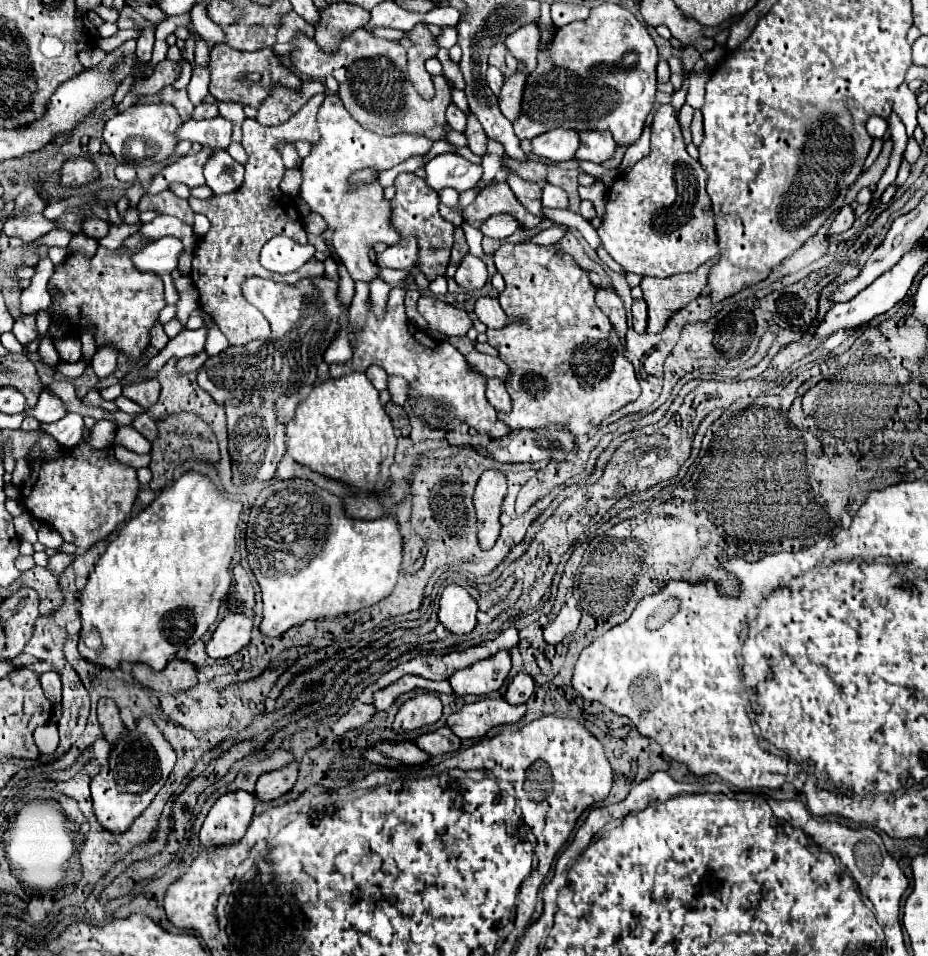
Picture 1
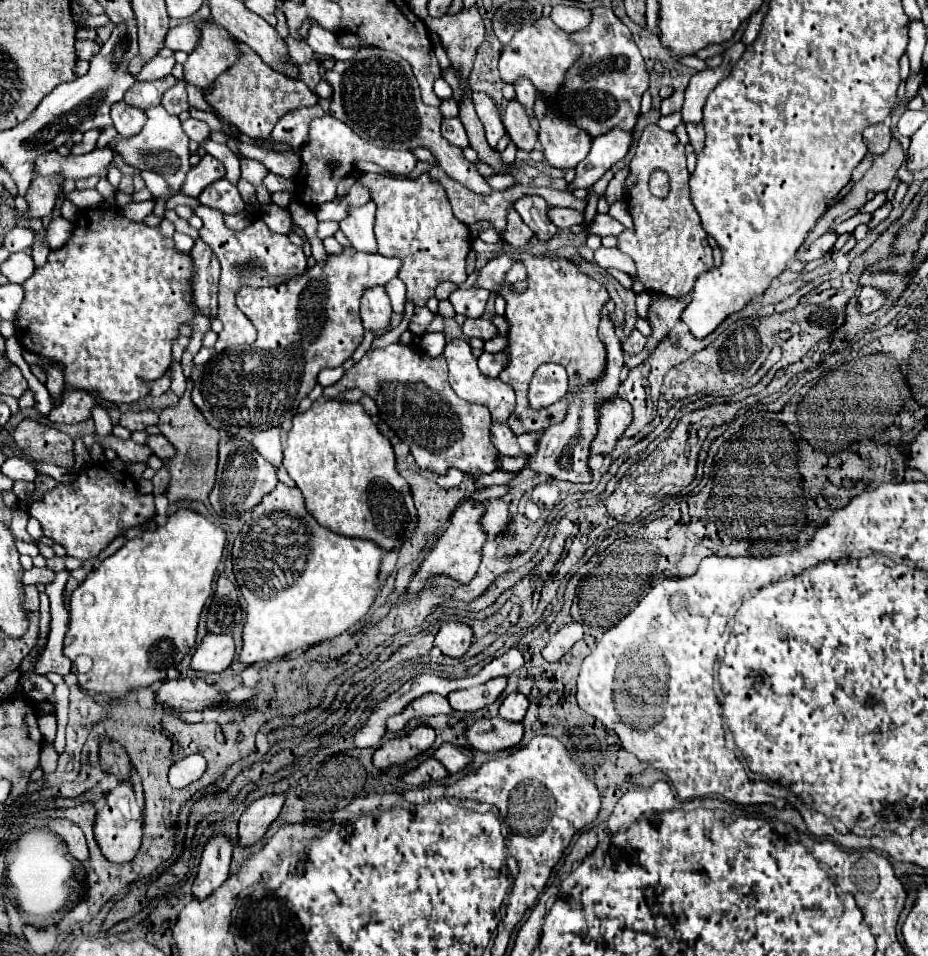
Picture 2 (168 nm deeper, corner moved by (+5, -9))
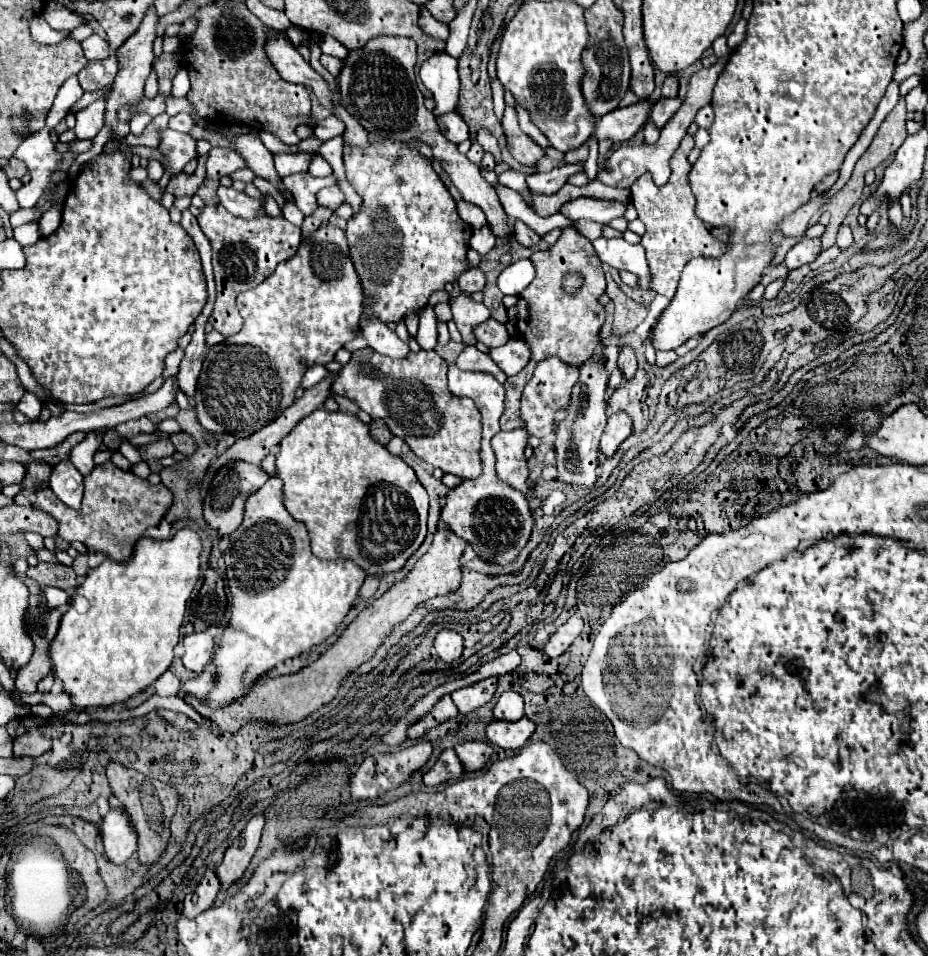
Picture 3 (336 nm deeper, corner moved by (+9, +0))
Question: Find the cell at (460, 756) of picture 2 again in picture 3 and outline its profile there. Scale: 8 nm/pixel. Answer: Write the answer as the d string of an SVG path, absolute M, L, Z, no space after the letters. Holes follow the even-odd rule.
M462 742L454 746L454 752L458 754L466 772L472 772L472 770L480 770L488 762L492 754L492 746L486 742Z

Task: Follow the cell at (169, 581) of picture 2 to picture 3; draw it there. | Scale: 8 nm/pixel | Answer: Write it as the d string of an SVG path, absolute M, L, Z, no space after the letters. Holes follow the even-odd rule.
M182 526L174 532L172 538L168 540L154 540L154 538L140 538L136 544L134 544L134 550L132 550L132 556L128 562L116 562L112 558L106 558L98 568L92 568L84 582L76 588L74 592L74 598L70 602L70 608L68 612L62 616L62 622L60 622L60 630L54 638L54 642L50 644L50 660L52 660L52 668L56 670L56 676L64 682L64 690L72 696L72 702L76 706L82 706L82 708L92 708L92 706L112 706L112 704L122 704L126 702L132 694L148 688L150 684L154 684L166 670L168 666L172 664L172 658L174 658L174 648L176 644L180 642L180 626L184 622L184 614L186 614L186 604L188 604L188 598L200 578L200 554L202 554L202 536L200 536L200 530L198 528L192 528L192 526Z

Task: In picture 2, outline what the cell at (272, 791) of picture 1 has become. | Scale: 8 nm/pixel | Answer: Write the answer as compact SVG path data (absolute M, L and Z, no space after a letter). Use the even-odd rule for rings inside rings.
M266 795L258 801L254 801L246 813L240 817L238 823L238 845L240 847L250 847L258 843L270 823L278 817L280 809L284 805L284 795Z

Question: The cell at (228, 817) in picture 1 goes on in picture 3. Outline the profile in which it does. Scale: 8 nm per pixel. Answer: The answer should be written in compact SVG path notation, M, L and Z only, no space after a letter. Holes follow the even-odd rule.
M206 868L202 880L198 882L198 886L186 894L186 900L184 900L184 914L188 918L194 918L198 916L200 912L204 912L216 898L220 890L220 880L214 872L214 868Z

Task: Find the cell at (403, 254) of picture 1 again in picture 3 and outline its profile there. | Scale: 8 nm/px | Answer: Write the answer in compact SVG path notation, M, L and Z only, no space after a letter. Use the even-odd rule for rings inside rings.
M330 224L328 228L318 228L310 238L304 238L294 258L278 264L272 276L236 298L244 318L244 328L236 336L208 348L198 380L198 390L194 394L194 408L200 426L214 434L228 432L244 438L270 424L276 416L280 416L280 412L284 412L284 408L294 402L304 372L314 364L332 362L336 352L360 334L358 322L362 316L362 300L364 288L352 264L346 232Z

